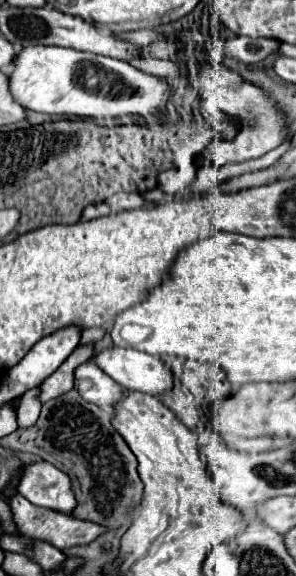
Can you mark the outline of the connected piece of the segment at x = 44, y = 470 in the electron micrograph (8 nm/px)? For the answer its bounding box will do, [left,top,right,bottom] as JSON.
[17,462,77,514]

